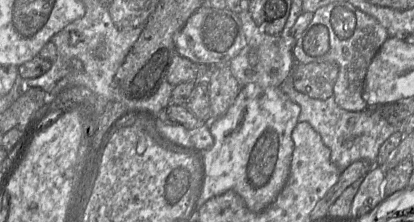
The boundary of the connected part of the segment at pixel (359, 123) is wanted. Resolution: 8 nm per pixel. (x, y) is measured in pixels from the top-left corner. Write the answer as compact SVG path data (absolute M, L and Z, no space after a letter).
M291 74L282 83L280 89L300 106L298 122L308 122L320 134L324 144L331 151L331 161L340 172L357 160L375 165L380 146L396 131L393 125L371 107L360 112L351 112L341 108L333 96L320 100L297 91Z

